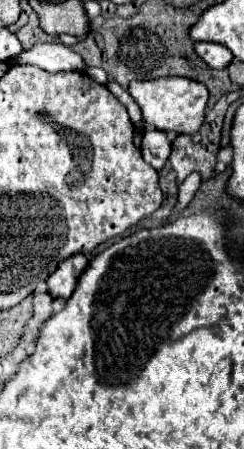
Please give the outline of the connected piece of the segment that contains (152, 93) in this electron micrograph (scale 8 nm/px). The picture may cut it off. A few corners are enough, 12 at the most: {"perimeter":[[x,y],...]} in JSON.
{"perimeter":[[186,77],[132,81],[144,123],[194,133],[208,89]]}

